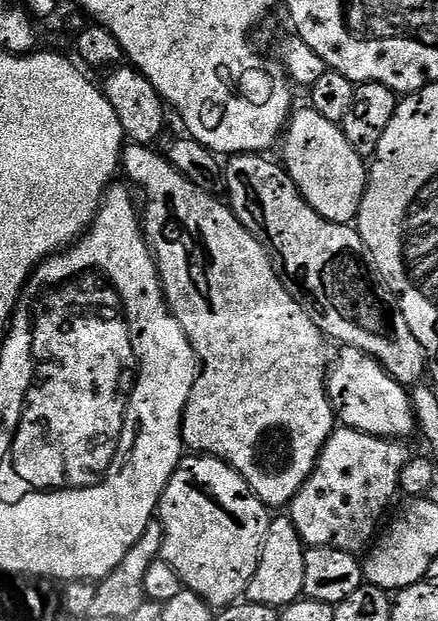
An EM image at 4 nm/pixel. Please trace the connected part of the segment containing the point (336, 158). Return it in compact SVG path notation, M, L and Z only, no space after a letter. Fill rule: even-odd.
M313 108L299 109L291 117L280 142L281 165L290 173L306 203L330 222L350 224L358 217L368 185L368 166L352 148L339 123L324 120ZM299 113L299 114L298 114Z

